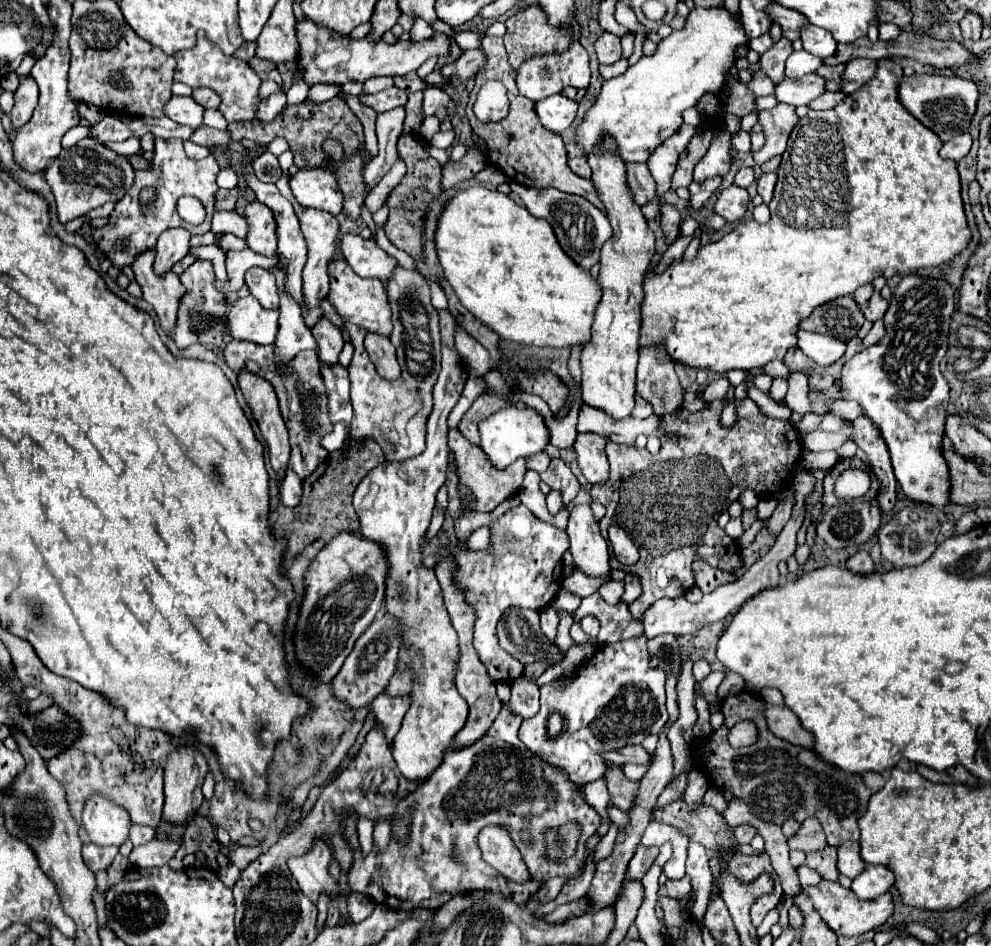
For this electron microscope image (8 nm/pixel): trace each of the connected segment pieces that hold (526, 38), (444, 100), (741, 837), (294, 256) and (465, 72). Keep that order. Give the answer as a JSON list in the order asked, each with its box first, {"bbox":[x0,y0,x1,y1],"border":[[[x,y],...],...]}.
[{"bbox":[504,5,570,69],"border":[[[528,5],[506,19],[504,45],[508,63],[518,69],[518,65],[534,53],[566,49],[570,45],[570,31],[554,29],[540,5]]]},{"bbox":[422,87,454,119],"border":[[[428,87],[428,89],[424,91],[424,99],[422,99],[422,117],[426,119],[426,117],[434,115],[434,111],[436,111],[440,105],[444,105],[448,111],[454,113],[454,103],[452,103],[452,99],[450,99],[442,89],[438,89],[438,87]]]},{"bbox":[734,825,756,845],"border":[[[740,825],[740,827],[734,829],[734,835],[736,835],[736,839],[738,839],[740,845],[742,843],[750,843],[754,839],[754,835],[756,835],[756,829],[750,827],[750,825]]]},{"bbox":[242,163,308,305],"border":[[[244,163],[244,169],[242,173],[246,175],[246,183],[248,187],[256,193],[256,199],[266,205],[274,219],[276,219],[276,239],[278,239],[278,255],[282,257],[282,261],[286,261],[286,269],[290,269],[290,273],[286,273],[286,289],[290,289],[290,295],[292,297],[298,297],[298,303],[302,305],[302,269],[304,269],[304,263],[308,259],[308,247],[306,247],[306,241],[304,241],[304,235],[300,231],[300,223],[296,219],[296,213],[292,209],[292,203],[288,199],[284,199],[280,195],[280,191],[276,189],[274,183],[262,183],[256,179],[254,175],[254,169],[252,169],[252,163]]]},{"bbox":[442,49,486,79],"border":[[[470,49],[470,51],[464,51],[460,55],[460,59],[456,63],[448,63],[442,67],[442,75],[444,77],[458,77],[458,79],[468,79],[470,75],[478,73],[482,69],[482,65],[486,63],[486,57],[480,49]]]}]

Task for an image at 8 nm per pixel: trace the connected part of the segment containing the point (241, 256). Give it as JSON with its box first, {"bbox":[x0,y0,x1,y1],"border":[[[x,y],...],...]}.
{"bbox":[214,249,274,293],"border":[[[244,249],[244,251],[230,251],[226,253],[226,269],[228,269],[228,279],[226,281],[220,281],[216,279],[214,281],[214,287],[220,291],[220,293],[232,293],[232,291],[240,291],[242,289],[242,279],[244,279],[244,273],[258,265],[258,267],[266,267],[274,263],[274,259],[270,257],[262,257],[260,253],[250,253],[250,249]]]}

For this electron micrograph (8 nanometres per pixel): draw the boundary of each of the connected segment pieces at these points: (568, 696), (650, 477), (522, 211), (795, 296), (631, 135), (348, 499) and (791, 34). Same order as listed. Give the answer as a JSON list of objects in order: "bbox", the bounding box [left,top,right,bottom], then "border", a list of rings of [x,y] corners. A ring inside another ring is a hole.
[{"bbox":[518,637,668,785],"border":[[[646,637],[626,639],[610,645],[598,647],[598,651],[586,659],[574,673],[572,683],[568,687],[556,687],[556,685],[544,685],[540,689],[540,713],[538,717],[532,717],[530,721],[522,721],[518,737],[526,745],[528,751],[538,755],[544,763],[550,767],[562,769],[568,779],[576,785],[584,785],[590,781],[596,781],[606,771],[606,763],[600,757],[600,751],[612,751],[624,745],[638,745],[644,741],[644,737],[652,733],[660,733],[662,727],[668,721],[666,711],[666,691],[664,671],[650,669],[648,667],[648,649],[646,649]],[[550,713],[558,713],[562,717],[562,731],[556,739],[548,737],[548,717]]]},{"bbox":[590,399,802,621],"border":[[[742,399],[736,401],[734,425],[722,427],[722,409],[724,401],[712,401],[698,413],[678,409],[662,417],[660,433],[668,433],[672,439],[662,437],[662,447],[656,455],[648,449],[616,443],[606,447],[610,477],[594,485],[590,495],[606,507],[600,531],[606,533],[610,525],[620,525],[640,551],[638,563],[626,569],[642,585],[642,595],[628,607],[636,621],[654,601],[682,597],[694,585],[690,567],[696,559],[704,559],[712,567],[726,565],[726,571],[738,571],[742,553],[736,551],[732,539],[724,537],[725,531],[717,523],[720,513],[746,487],[756,489],[758,495],[772,493],[784,489],[794,475],[802,439],[790,421],[768,419],[754,401]]]},{"bbox":[434,185,602,349],"border":[[[482,185],[456,191],[438,215],[434,243],[444,279],[454,287],[462,305],[502,339],[556,349],[590,341],[594,309],[602,295],[598,281],[590,277],[590,271],[578,269],[574,261],[568,261],[552,227],[544,219],[530,215],[526,207],[514,203],[508,195]]]},{"bbox":[640,59,970,373],"border":[[[878,59],[876,61],[876,75],[864,83],[858,91],[848,95],[842,103],[828,111],[810,111],[804,119],[798,121],[798,125],[792,129],[788,147],[782,155],[782,163],[778,167],[778,183],[774,189],[774,197],[770,201],[770,221],[758,223],[758,221],[740,221],[736,229],[732,229],[728,235],[724,235],[720,241],[708,243],[698,249],[696,257],[692,261],[678,259],[672,265],[668,265],[662,273],[656,273],[656,267],[648,267],[644,275],[644,303],[642,303],[642,329],[640,329],[640,347],[656,347],[664,345],[668,357],[674,363],[686,365],[686,367],[698,367],[698,369],[710,369],[718,373],[726,373],[730,369],[744,369],[752,371],[756,367],[764,367],[766,363],[774,359],[782,359],[788,351],[788,347],[796,345],[796,329],[802,319],[806,319],[812,309],[818,305],[842,297],[852,295],[858,285],[874,281],[874,277],[884,275],[886,279],[892,275],[906,275],[920,267],[932,267],[940,265],[944,261],[950,261],[956,253],[960,253],[968,241],[970,241],[970,229],[966,223],[962,197],[960,197],[960,177],[954,161],[946,161],[938,155],[938,149],[942,147],[942,141],[936,133],[926,129],[916,117],[910,117],[910,111],[906,111],[898,99],[898,83],[904,77],[902,65],[894,59]]]},{"bbox":[576,7,748,163],"border":[[[724,7],[692,9],[684,29],[668,35],[652,57],[642,57],[624,75],[604,81],[594,105],[576,129],[576,145],[590,155],[600,149],[606,137],[612,137],[624,161],[646,163],[650,153],[680,129],[684,109],[694,107],[704,93],[722,89],[724,75],[734,63],[734,49],[742,43],[748,43],[744,29]]]},{"bbox":[272,441,384,563],"border":[[[352,441],[352,449],[350,449],[350,459],[342,461],[338,459],[340,451],[330,453],[328,461],[322,463],[310,477],[304,479],[304,495],[302,495],[302,503],[294,509],[278,505],[278,519],[272,523],[272,535],[274,539],[288,539],[288,545],[284,549],[284,561],[288,563],[290,559],[294,559],[298,553],[304,551],[306,545],[314,543],[320,537],[336,537],[342,531],[356,531],[358,529],[358,519],[354,517],[354,509],[352,509],[352,495],[354,489],[358,487],[358,483],[362,481],[362,477],[372,471],[374,467],[378,467],[380,463],[384,463],[384,453],[382,449],[374,443],[374,441],[366,441],[362,445],[354,445]]]},{"bbox":[766,3,808,41],"border":[[[778,3],[766,7],[766,15],[782,27],[782,37],[788,41],[798,39],[798,29],[806,25],[808,21],[802,17],[802,13],[794,13],[792,9],[782,9]]]}]

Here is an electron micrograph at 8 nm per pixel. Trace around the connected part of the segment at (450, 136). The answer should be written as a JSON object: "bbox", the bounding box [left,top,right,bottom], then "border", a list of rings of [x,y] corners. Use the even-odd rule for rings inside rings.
{"bbox":[430,131,454,149],"border":[[[438,131],[438,133],[432,137],[430,145],[432,145],[432,147],[440,147],[440,149],[448,149],[448,147],[452,145],[452,141],[454,141],[454,131]]]}

